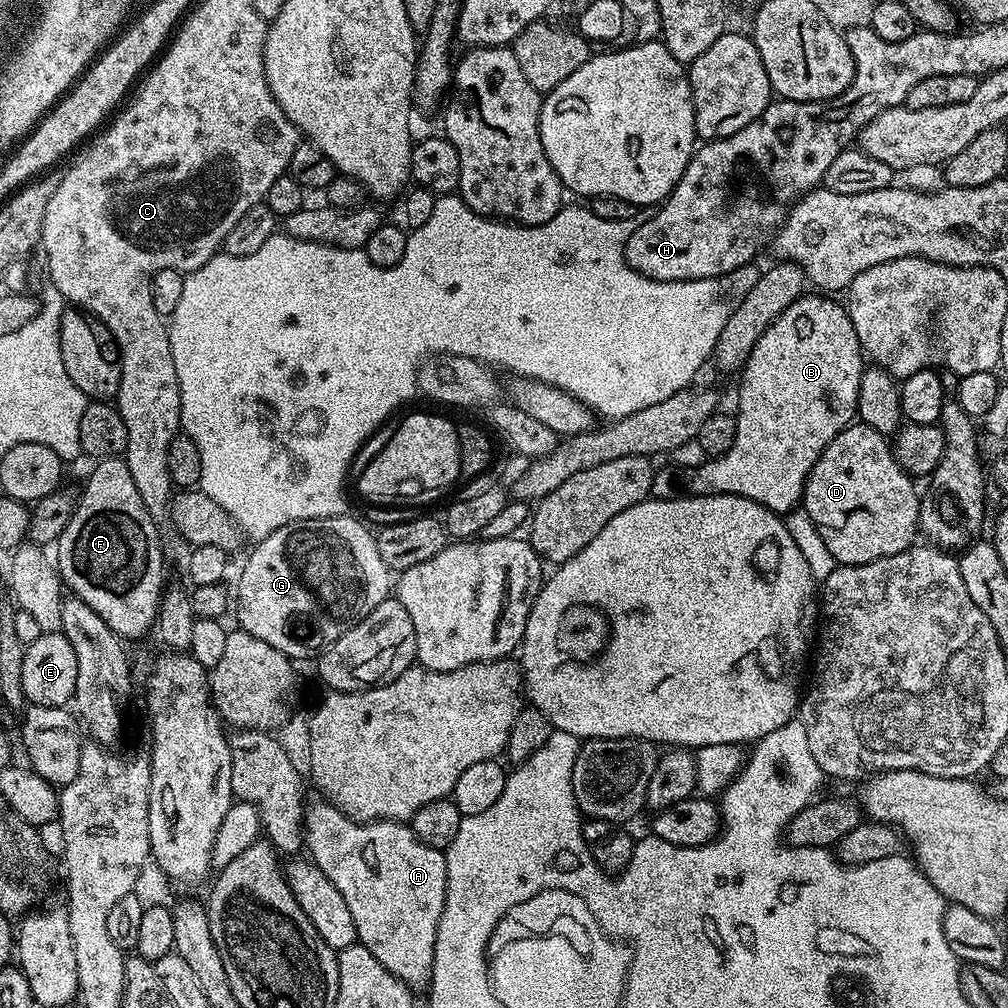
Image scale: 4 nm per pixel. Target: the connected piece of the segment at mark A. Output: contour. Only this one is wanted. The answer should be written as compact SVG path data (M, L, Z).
M316 798L313 804L311 801L304 809L304 842L312 863L324 871L326 878L338 886L338 894L346 898L350 918L354 918L357 941L370 950L370 954L374 954L374 958L382 962L382 966L386 966L394 978L407 984L409 989L427 989L432 978L434 942L448 885L444 852L422 843L407 823L352 820L323 798Z

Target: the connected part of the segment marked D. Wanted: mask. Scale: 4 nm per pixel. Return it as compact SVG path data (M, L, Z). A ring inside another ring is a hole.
M853 422L814 462L804 483L802 510L810 514L837 565L874 562L913 547L917 539L922 496L912 484L913 477L898 463L886 437L870 426Z

